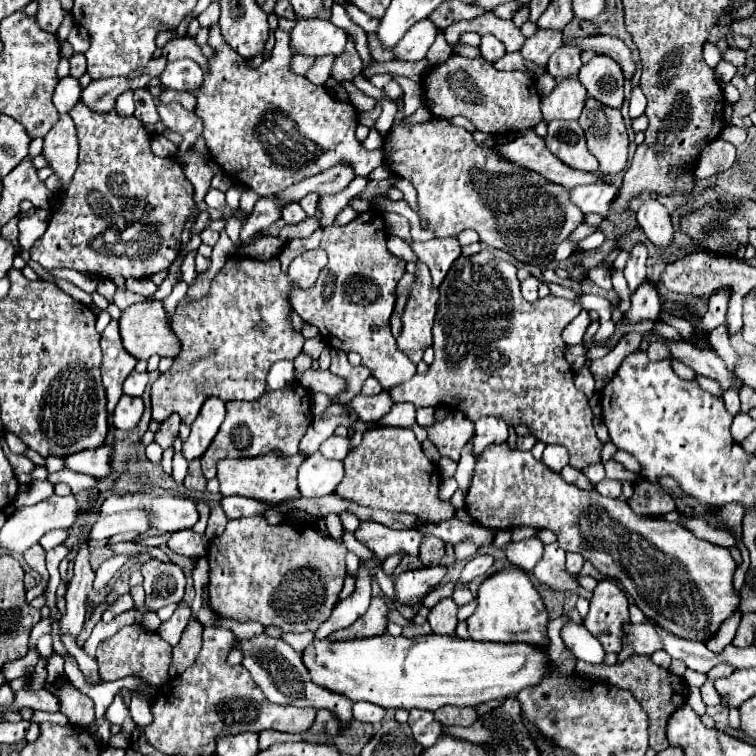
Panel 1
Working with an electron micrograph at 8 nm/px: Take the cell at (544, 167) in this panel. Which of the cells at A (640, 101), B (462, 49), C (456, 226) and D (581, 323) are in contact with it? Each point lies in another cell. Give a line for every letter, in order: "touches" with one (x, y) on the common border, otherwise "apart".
A: apart
B: apart
C: touches (529, 169)
D: apart

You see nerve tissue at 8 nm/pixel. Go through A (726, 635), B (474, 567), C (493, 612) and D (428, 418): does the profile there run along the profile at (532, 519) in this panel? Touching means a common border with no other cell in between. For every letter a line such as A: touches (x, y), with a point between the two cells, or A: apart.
A: touches (721, 625)
B: apart
C: apart
D: apart

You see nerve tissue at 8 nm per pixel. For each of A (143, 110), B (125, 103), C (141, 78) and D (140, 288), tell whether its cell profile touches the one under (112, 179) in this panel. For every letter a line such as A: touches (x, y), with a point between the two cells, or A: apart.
A: touches (138, 120)
B: touches (121, 115)
C: touches (94, 111)
D: touches (137, 278)

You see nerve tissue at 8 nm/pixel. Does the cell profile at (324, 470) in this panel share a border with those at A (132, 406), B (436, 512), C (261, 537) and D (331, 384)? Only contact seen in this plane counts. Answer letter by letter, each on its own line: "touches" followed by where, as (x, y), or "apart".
A: apart
B: touches (342, 478)
C: apart
D: apart

